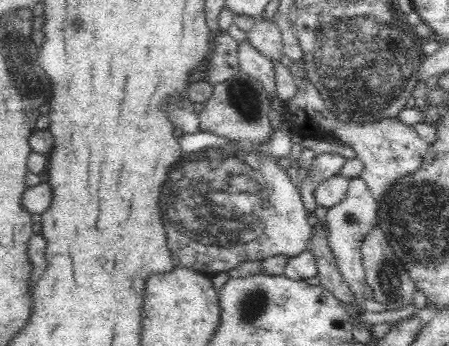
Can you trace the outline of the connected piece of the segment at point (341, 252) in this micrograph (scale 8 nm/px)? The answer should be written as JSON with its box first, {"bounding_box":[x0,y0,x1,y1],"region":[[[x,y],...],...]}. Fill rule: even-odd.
{"bounding_box":[327,176,387,312],"region":[[[354,176],[353,178],[348,178],[348,188],[346,188],[344,198],[342,198],[339,204],[328,210],[327,219],[329,226],[327,241],[331,251],[334,253],[337,267],[342,273],[344,282],[352,289],[353,295],[357,298],[357,302],[359,302],[359,306],[363,310],[367,310],[367,312],[387,310],[387,307],[383,304],[362,297],[362,292],[366,288],[366,283],[364,283],[366,279],[361,261],[360,242],[362,242],[363,236],[366,236],[372,230],[372,226],[374,226],[374,222],[377,220],[377,204],[378,201],[372,196],[365,180],[360,176]]]}

